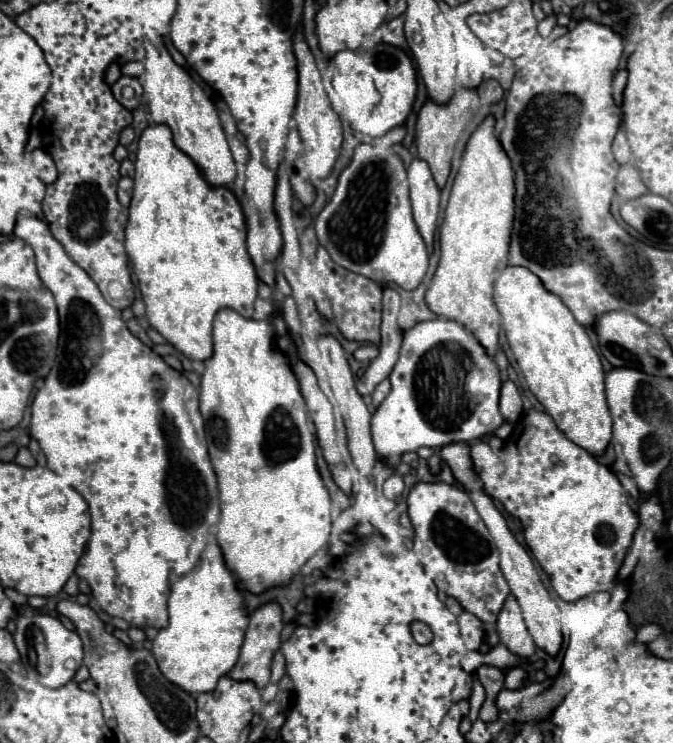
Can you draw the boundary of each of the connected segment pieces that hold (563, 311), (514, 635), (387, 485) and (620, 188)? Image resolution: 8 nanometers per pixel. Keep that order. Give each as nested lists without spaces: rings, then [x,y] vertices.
[[[509,265],[495,279],[493,285],[493,301],[501,313],[503,329],[509,341],[509,347],[523,371],[529,391],[539,399],[557,427],[579,447],[589,451],[591,455],[601,455],[611,441],[611,413],[605,399],[605,371],[597,351],[591,345],[591,339],[583,325],[577,323],[573,313],[565,307],[561,297],[547,291],[541,279],[529,271],[527,267]]]
[[[509,595],[505,599],[505,605],[499,613],[499,619],[497,619],[497,635],[501,639],[501,643],[515,655],[523,657],[523,659],[529,659],[533,653],[535,653],[535,643],[525,627],[525,621],[523,621],[523,613],[519,609],[519,603],[513,595]]]
[[[393,473],[385,483],[383,483],[383,493],[387,499],[399,499],[403,493],[403,479],[401,475]]]
[[[621,165],[619,173],[617,173],[617,195],[621,201],[629,201],[629,199],[637,199],[641,195],[647,193],[645,183],[641,181],[641,175],[635,167],[631,165]]]

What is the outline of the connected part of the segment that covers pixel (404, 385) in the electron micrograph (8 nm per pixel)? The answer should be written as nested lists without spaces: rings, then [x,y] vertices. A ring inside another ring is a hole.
[[[439,317],[433,321],[417,323],[413,329],[405,331],[399,361],[389,379],[391,393],[373,413],[371,437],[379,459],[383,459],[393,469],[401,461],[401,455],[407,451],[417,451],[419,447],[443,447],[457,441],[473,441],[493,433],[505,421],[499,413],[499,369],[495,361],[487,355],[487,351],[481,347],[481,343],[475,339],[475,335],[455,321]],[[467,379],[471,379],[471,385],[475,381],[483,383],[483,393],[473,393],[473,387],[467,387]]]

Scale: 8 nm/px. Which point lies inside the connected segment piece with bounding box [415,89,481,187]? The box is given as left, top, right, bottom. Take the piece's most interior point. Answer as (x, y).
(438, 127)

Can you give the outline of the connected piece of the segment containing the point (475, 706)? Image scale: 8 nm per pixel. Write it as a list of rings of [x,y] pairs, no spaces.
[[[473,675],[473,693],[471,693],[471,697],[469,697],[469,705],[471,705],[469,719],[471,719],[471,721],[475,721],[475,719],[479,717],[479,709],[481,709],[481,705],[483,705],[483,701],[485,701],[485,689],[483,689],[483,685],[479,683],[477,675]]]

